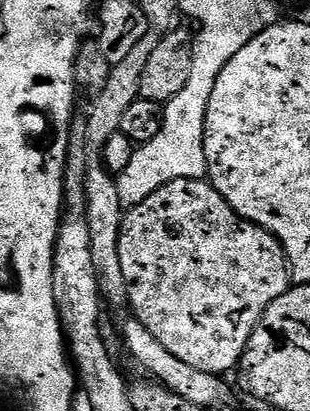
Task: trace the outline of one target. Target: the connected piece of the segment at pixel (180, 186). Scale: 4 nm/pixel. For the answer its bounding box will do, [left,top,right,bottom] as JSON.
[119,178,292,376]

